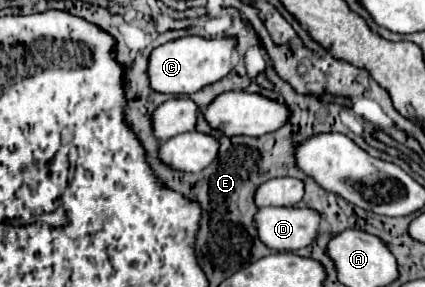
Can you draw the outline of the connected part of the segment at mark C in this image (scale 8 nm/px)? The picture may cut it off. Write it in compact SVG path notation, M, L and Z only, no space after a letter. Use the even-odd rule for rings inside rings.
M186 36L174 42L166 42L152 50L148 58L148 80L150 88L160 94L194 94L200 88L218 82L230 72L228 56L234 52L236 40L234 38L220 38L220 40L204 40L198 36Z

